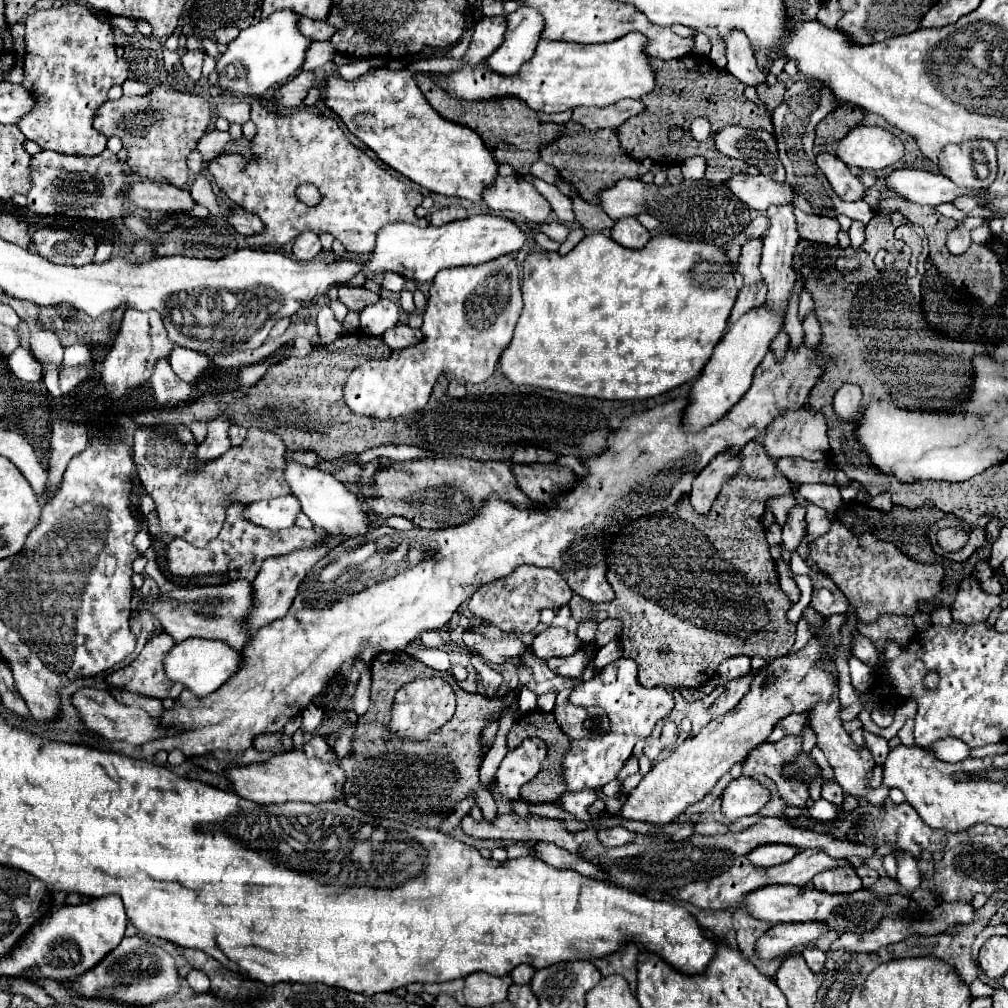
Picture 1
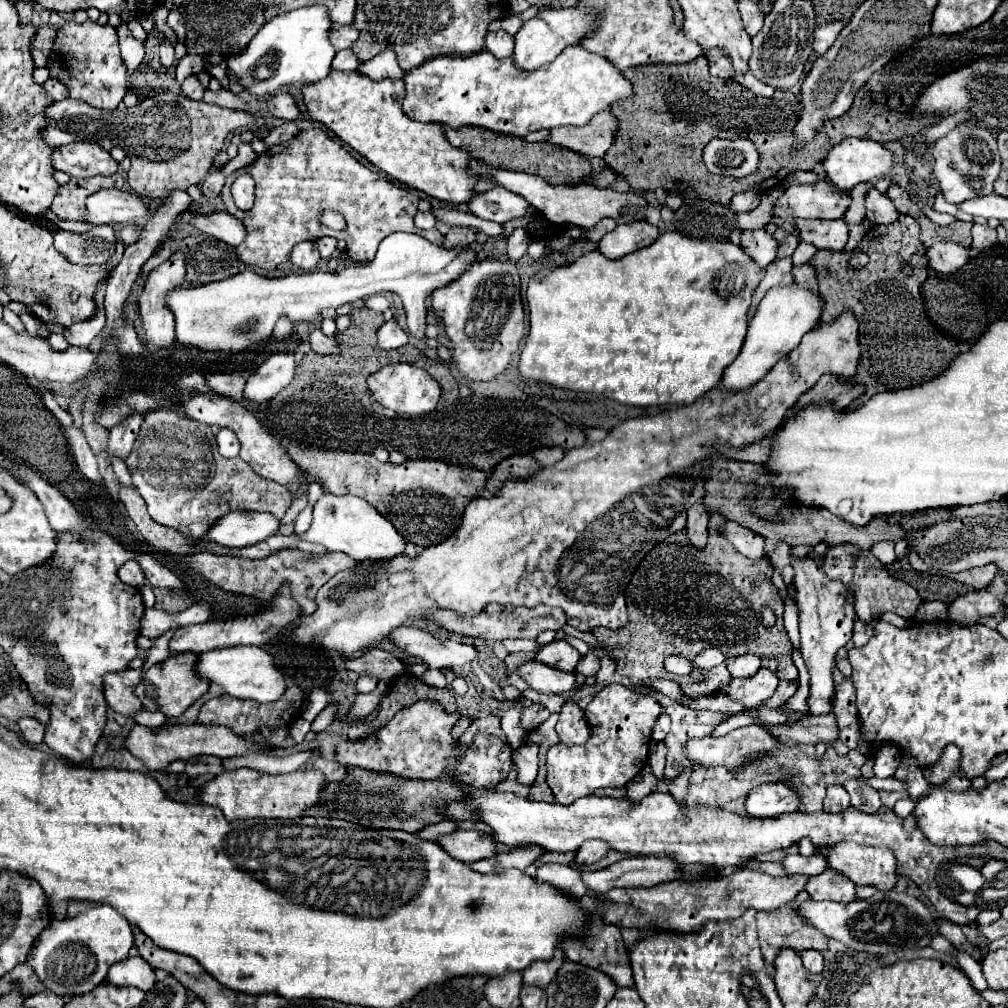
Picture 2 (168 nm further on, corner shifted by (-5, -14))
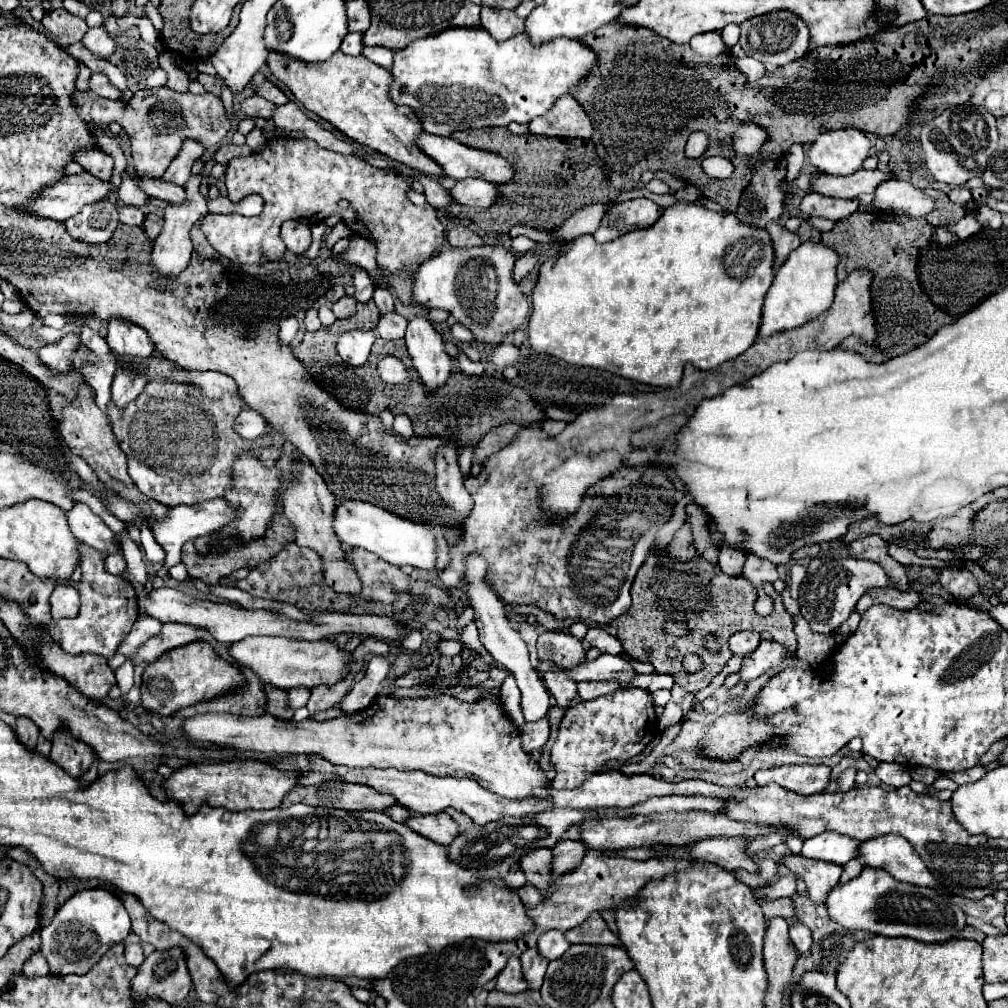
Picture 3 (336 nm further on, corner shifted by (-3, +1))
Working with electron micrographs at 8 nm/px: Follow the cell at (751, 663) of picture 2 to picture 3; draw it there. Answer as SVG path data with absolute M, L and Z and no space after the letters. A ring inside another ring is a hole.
M739 631L739 633L733 633L731 639L729 639L729 647L735 655L749 655L757 649L761 641L761 635L757 631Z

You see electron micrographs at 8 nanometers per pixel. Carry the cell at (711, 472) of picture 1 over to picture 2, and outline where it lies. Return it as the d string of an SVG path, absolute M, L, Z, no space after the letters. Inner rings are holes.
M695 504L689 508L687 514L687 534L691 538L693 544L697 544L699 548L707 544L707 534L709 534L709 512L705 508L705 504Z

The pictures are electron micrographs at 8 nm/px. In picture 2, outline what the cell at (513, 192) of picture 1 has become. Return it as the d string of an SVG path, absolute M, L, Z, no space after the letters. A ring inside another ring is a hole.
M493 188L489 192L477 194L475 200L469 202L469 212L483 218L505 224L513 218L527 218L531 212L531 204L517 194L505 188Z

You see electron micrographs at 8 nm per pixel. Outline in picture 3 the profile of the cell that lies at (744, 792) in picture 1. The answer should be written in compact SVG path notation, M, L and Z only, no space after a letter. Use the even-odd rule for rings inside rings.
M783 765L755 773L757 785L779 783L781 787L801 793L815 795L823 793L831 781L831 767L827 765Z

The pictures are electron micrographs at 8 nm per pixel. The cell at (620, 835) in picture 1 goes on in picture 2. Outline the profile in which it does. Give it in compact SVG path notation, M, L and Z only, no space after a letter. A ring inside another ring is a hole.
M587 840L579 850L577 850L577 862L579 864L593 864L599 862L601 858L607 856L611 848L603 840Z

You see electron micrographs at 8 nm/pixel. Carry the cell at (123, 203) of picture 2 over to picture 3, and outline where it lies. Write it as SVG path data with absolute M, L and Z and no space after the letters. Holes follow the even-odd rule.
M89 171L79 175L63 175L59 181L43 185L39 193L15 209L35 215L35 217L49 217L55 221L65 221L77 215L83 205L95 203L107 197L111 183L97 181Z

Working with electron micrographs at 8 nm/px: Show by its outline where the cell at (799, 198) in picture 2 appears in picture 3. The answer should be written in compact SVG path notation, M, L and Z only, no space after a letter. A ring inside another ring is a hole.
M859 169L851 175L845 177L829 177L823 173L817 173L815 183L813 183L813 191L823 193L823 195L831 195L831 197L841 197L841 199L851 199L857 197L861 193L873 193L877 189L879 183L897 177L897 173L881 173L879 169L875 171L867 171L867 169Z

